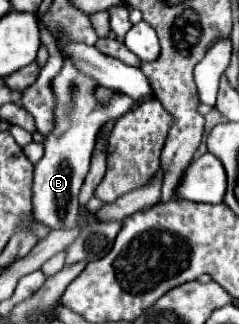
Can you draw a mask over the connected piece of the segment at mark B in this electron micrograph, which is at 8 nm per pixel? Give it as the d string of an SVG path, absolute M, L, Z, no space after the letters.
M67 61L53 83L53 91L57 95L55 131L45 137L45 155L35 165L35 183L33 183L35 219L47 223L51 229L75 225L75 217L79 213L77 195L89 171L97 131L107 119L119 117L133 107L131 97L117 97L107 107L97 105L91 95L95 87L97 83L93 79L87 79L87 75L79 75L79 71L75 71L75 67L71 67L71 63Z

